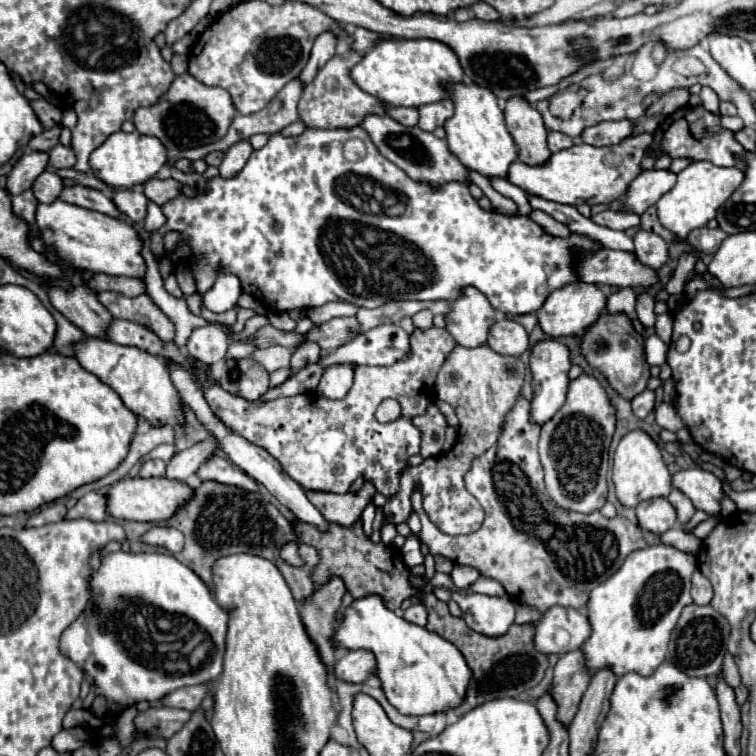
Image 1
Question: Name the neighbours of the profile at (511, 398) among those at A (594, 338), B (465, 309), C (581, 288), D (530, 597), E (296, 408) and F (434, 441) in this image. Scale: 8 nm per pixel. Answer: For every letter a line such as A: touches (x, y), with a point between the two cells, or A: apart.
A: apart
B: touches (471, 347)
C: apart
D: touches (466, 486)
E: touches (439, 370)
F: touches (433, 456)

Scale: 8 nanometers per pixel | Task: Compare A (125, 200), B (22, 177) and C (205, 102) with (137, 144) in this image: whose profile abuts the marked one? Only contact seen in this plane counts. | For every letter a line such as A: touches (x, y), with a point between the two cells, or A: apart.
A: touches (129, 188)
B: apart
C: touches (156, 138)

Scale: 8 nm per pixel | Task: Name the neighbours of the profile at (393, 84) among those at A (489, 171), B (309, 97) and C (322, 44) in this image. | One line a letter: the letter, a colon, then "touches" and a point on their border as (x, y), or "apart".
A: touches (454, 83)
B: touches (362, 88)
C: apart

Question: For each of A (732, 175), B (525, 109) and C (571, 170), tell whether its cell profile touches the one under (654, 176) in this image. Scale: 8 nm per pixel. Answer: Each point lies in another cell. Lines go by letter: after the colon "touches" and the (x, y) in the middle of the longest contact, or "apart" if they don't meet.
A: touches (667, 190)
B: apart
C: touches (630, 184)

